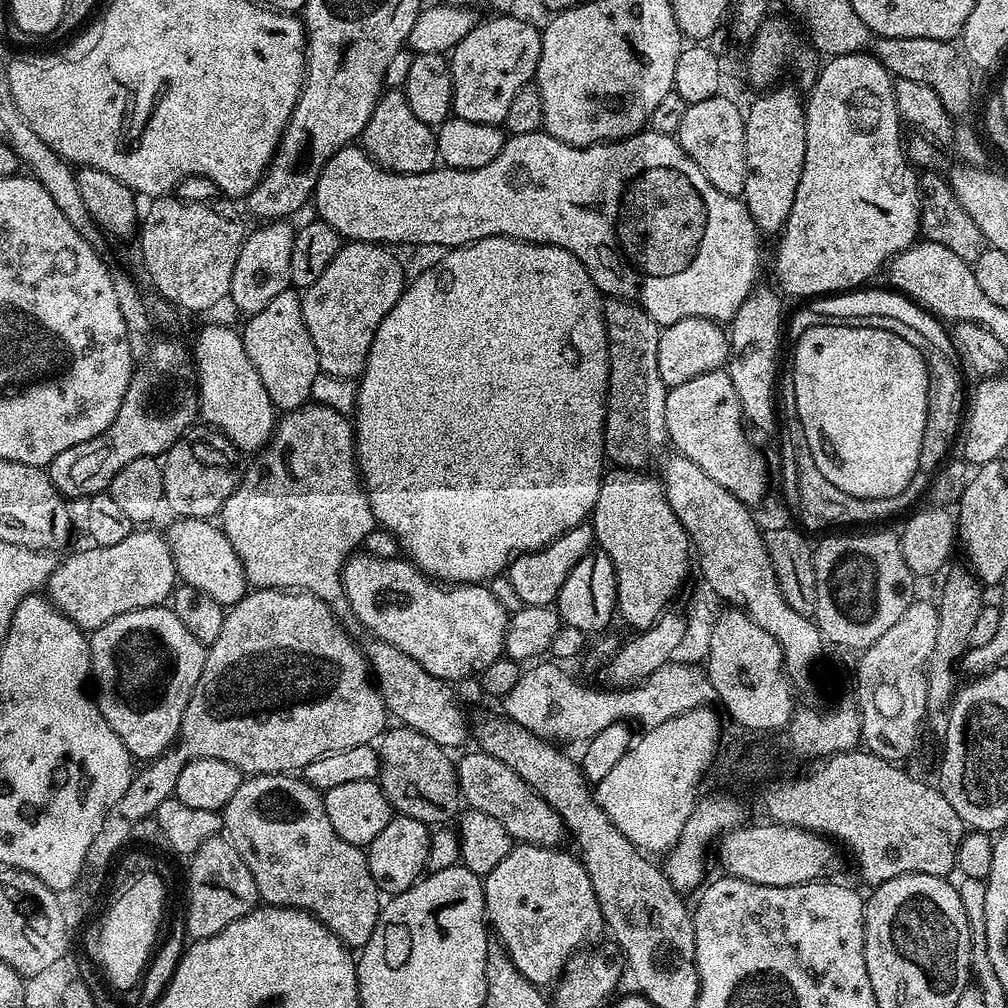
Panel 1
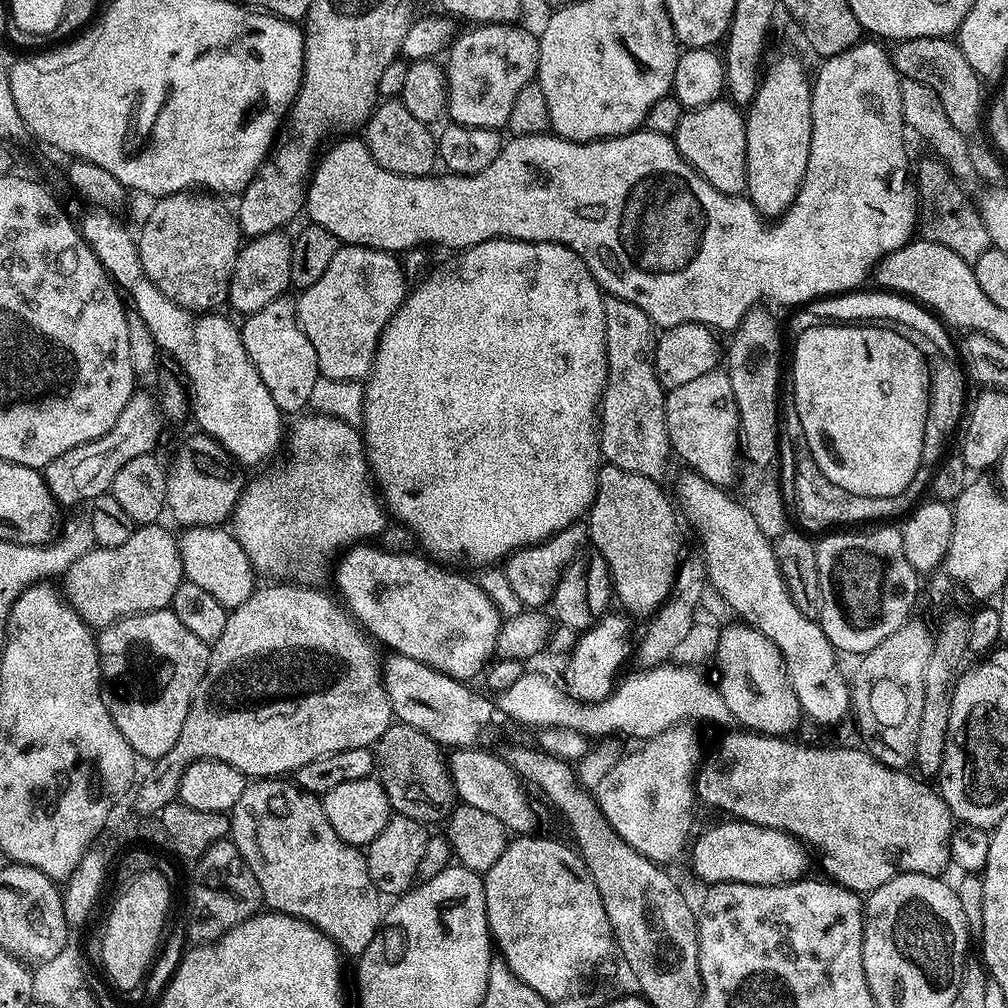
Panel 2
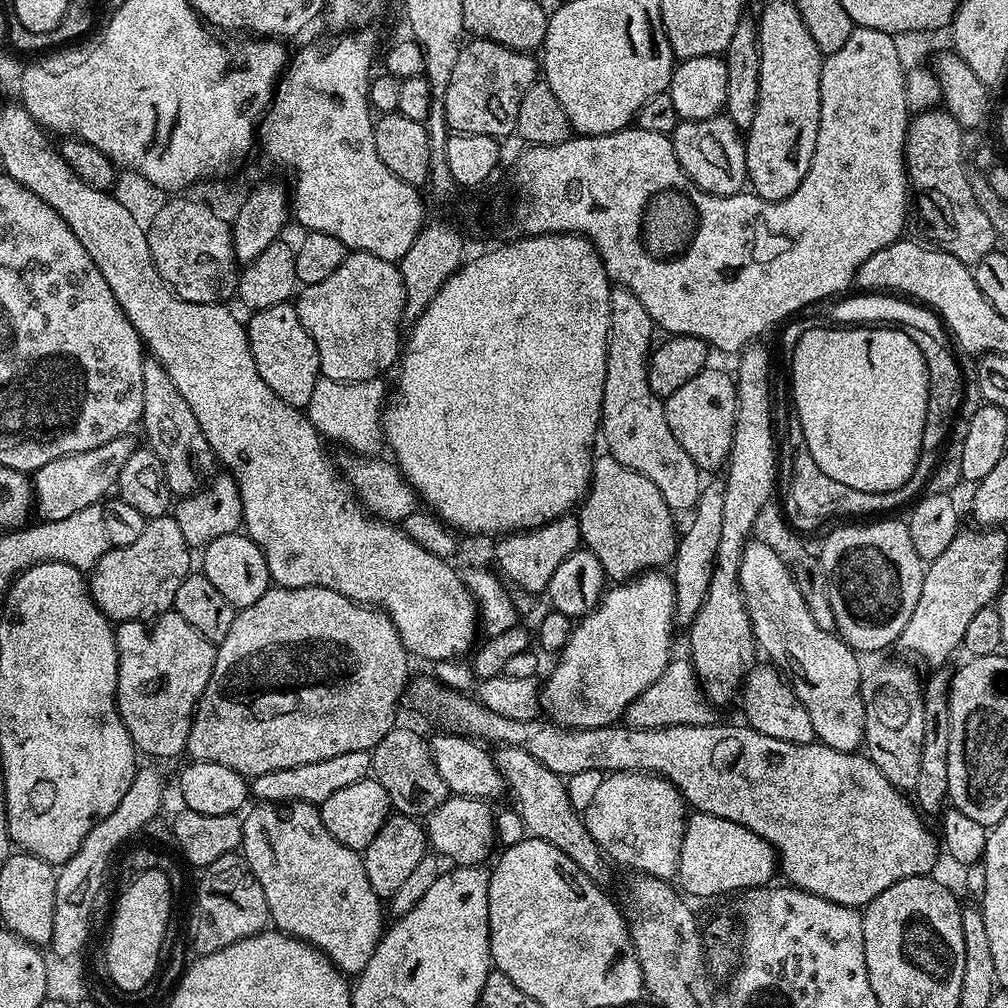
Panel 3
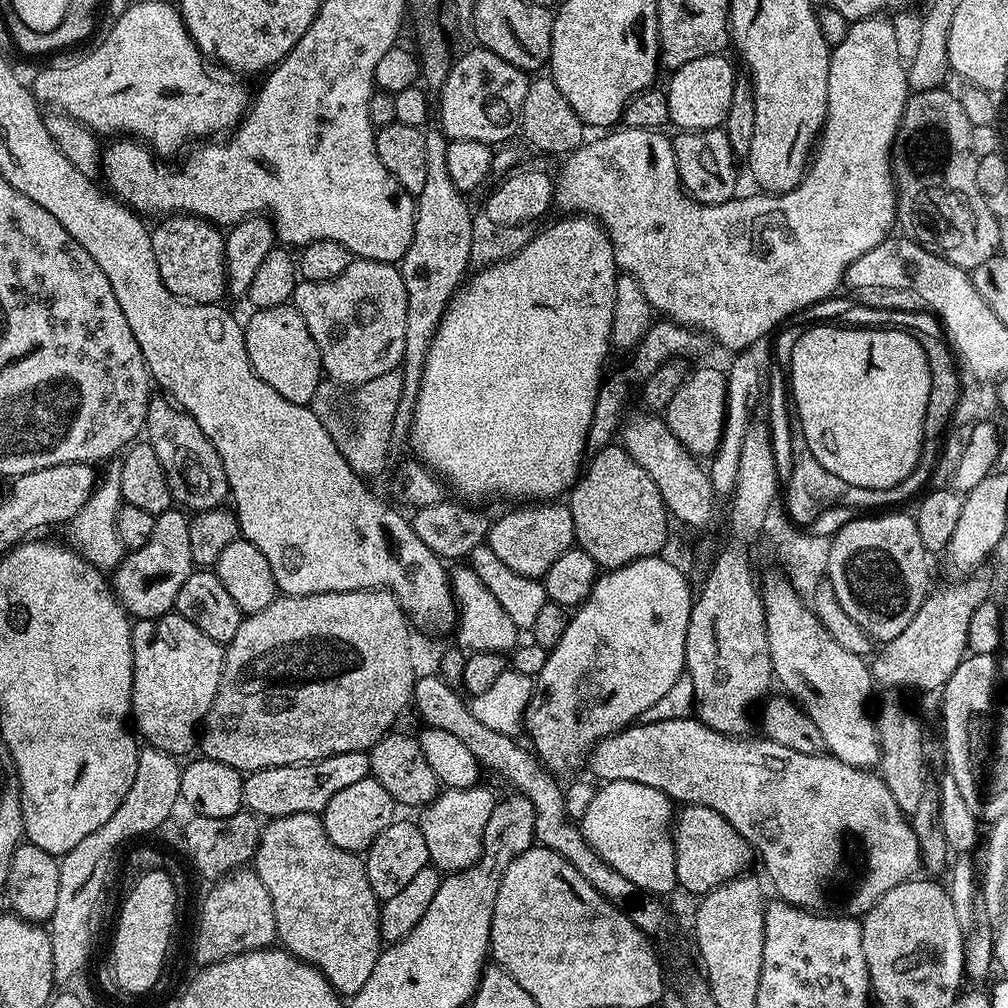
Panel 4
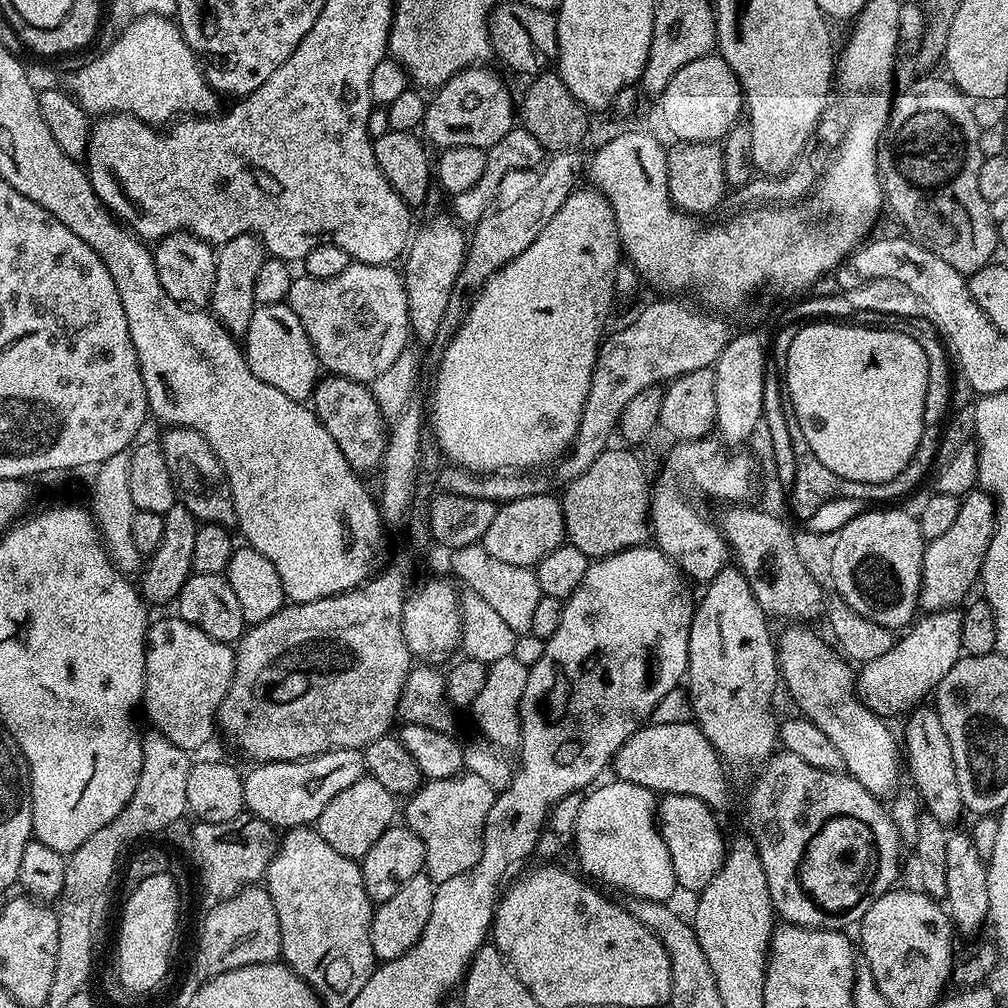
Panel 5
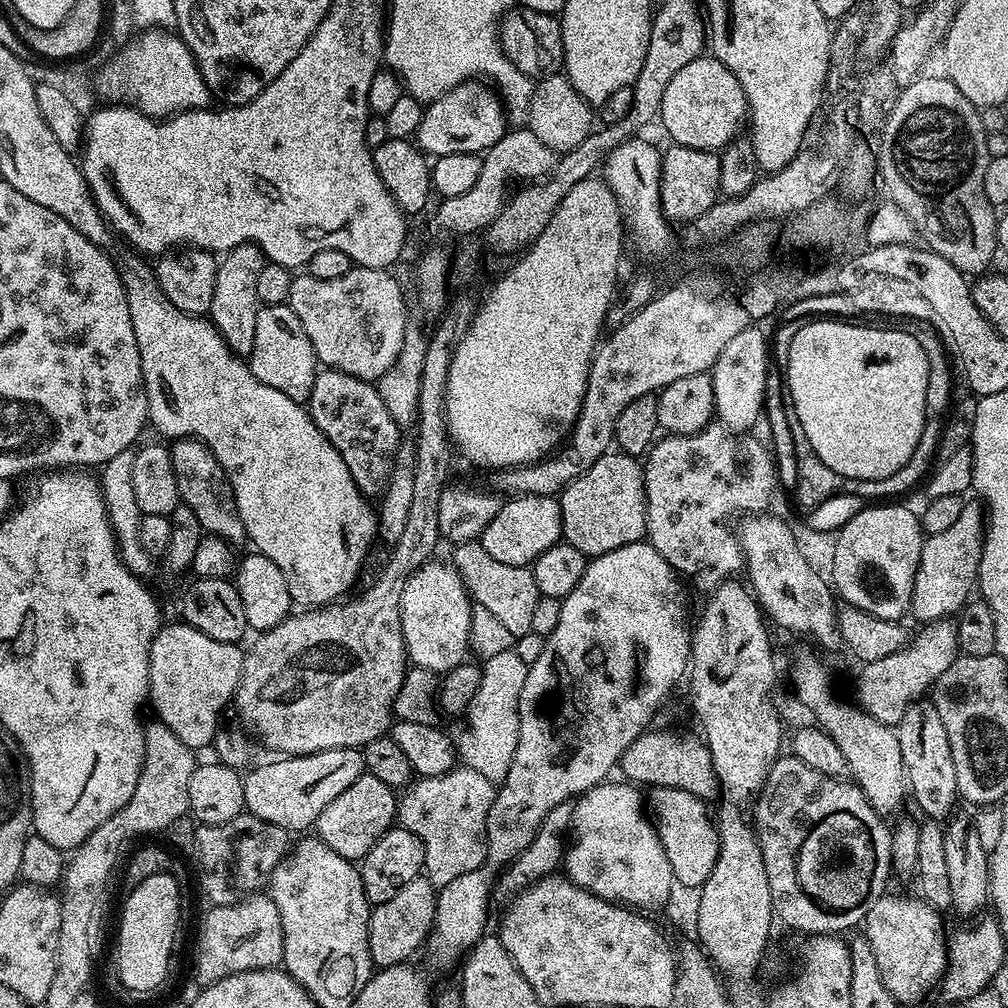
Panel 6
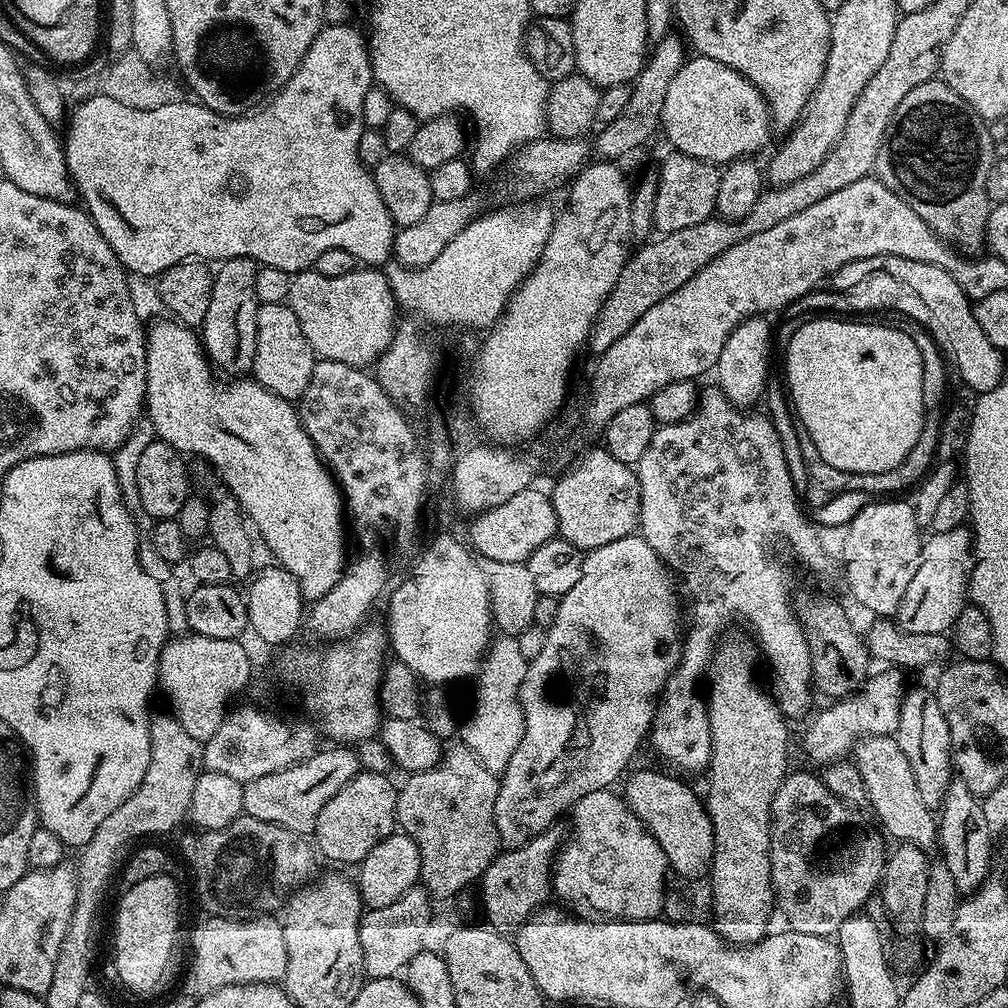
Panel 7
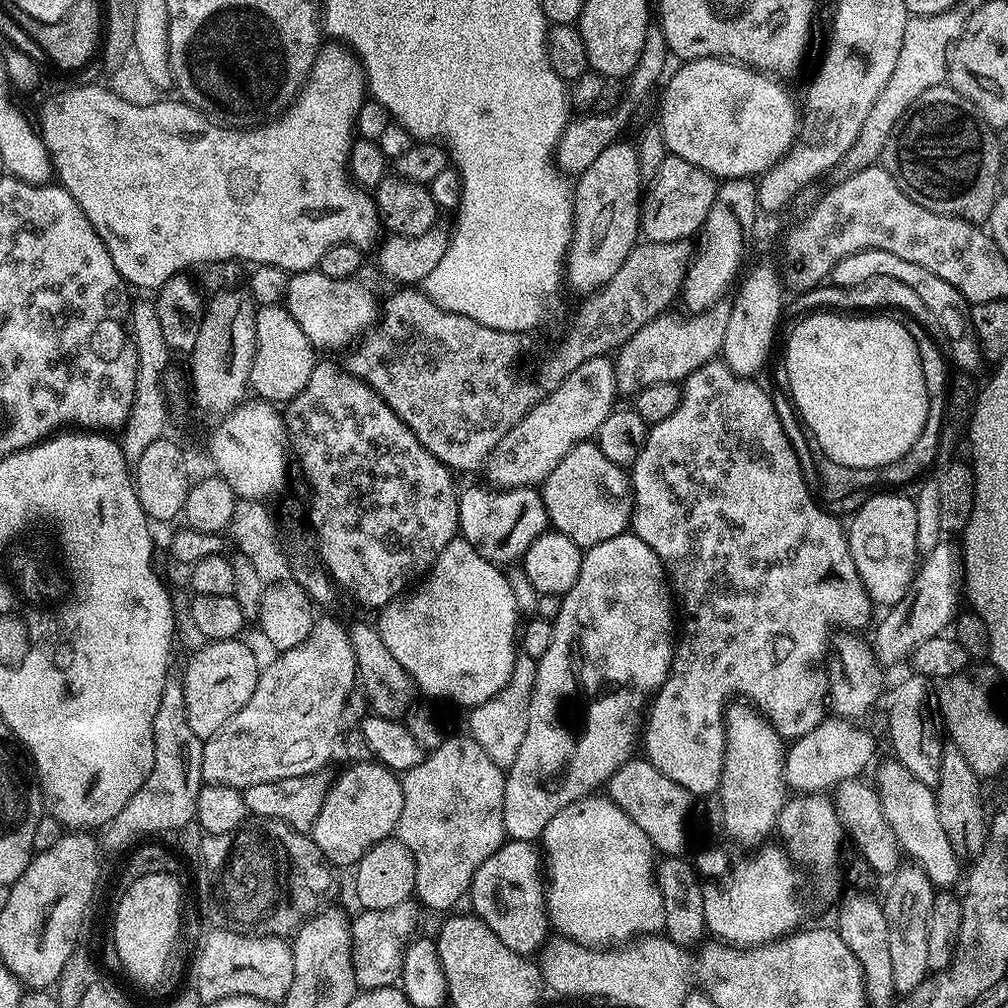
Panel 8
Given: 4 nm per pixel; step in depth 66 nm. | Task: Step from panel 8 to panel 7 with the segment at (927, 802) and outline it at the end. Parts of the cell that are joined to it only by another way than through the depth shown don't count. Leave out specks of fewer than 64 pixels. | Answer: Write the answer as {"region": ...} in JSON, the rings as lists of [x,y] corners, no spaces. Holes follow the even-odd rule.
{"region":[[[861,735],[854,744],[854,763],[862,774],[862,782],[866,782],[868,804],[880,819],[879,827],[885,833],[888,831],[893,836],[893,841],[913,844],[925,850],[931,849],[931,844],[933,847],[938,840],[938,824],[934,819],[933,809],[922,802],[918,786],[914,786],[910,762],[906,762],[906,754],[902,754],[895,739],[892,736]]]}

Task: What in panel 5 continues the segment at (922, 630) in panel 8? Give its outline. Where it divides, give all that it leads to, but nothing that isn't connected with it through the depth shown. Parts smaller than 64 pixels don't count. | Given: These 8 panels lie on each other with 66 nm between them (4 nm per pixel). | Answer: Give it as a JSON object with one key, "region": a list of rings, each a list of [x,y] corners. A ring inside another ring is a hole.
{"region":[[[973,490],[961,499],[958,518],[939,538],[927,541],[924,549],[919,607],[925,613],[952,610],[965,603],[964,595],[972,587],[977,587],[980,567],[984,564],[995,529],[996,505],[993,497],[983,490]]]}

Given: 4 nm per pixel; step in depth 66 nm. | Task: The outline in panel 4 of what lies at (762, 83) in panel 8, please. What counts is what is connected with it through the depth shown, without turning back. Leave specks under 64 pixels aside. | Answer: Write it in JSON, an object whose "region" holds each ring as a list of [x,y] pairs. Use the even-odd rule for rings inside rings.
{"region":[[[724,54],[694,58],[694,62],[686,62],[686,66],[675,69],[671,73],[672,81],[666,85],[668,105],[670,106],[669,121],[677,129],[686,132],[701,132],[723,125],[726,110],[730,110],[730,98],[734,98],[734,82],[738,75],[732,69],[730,61]]]}

